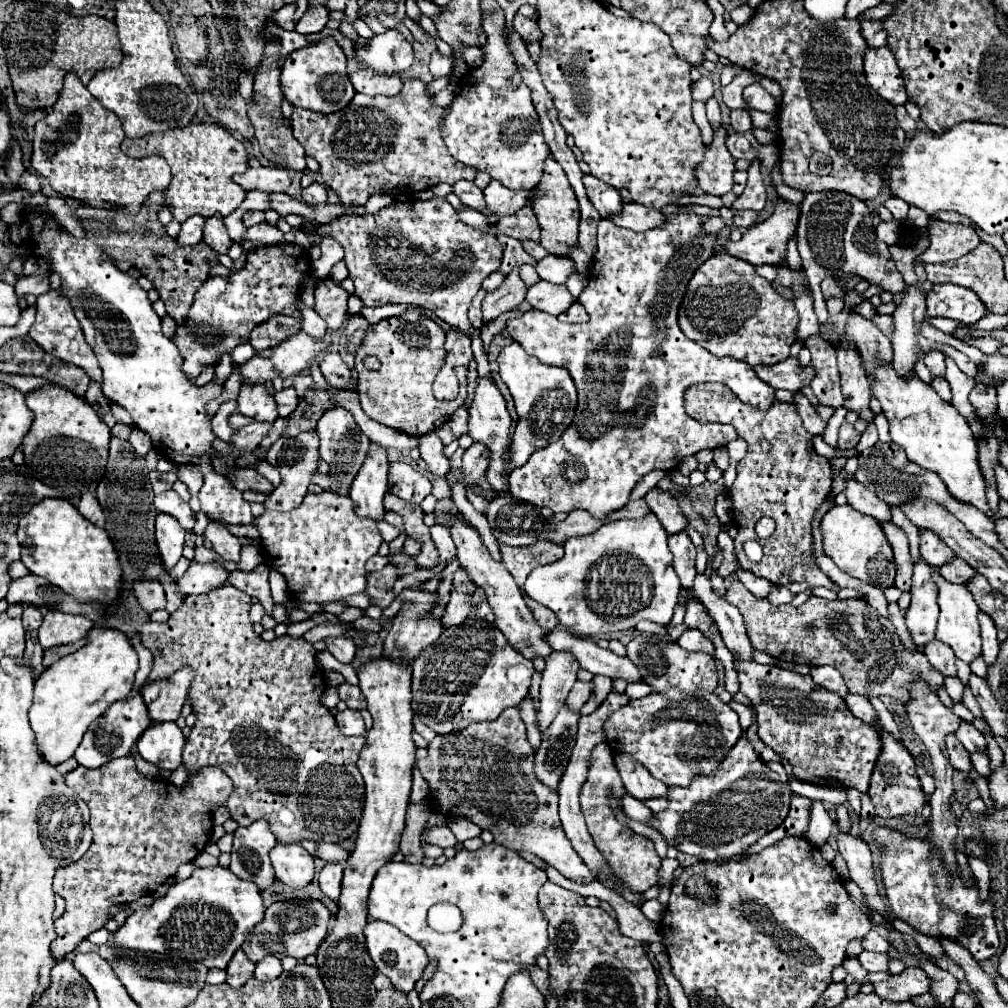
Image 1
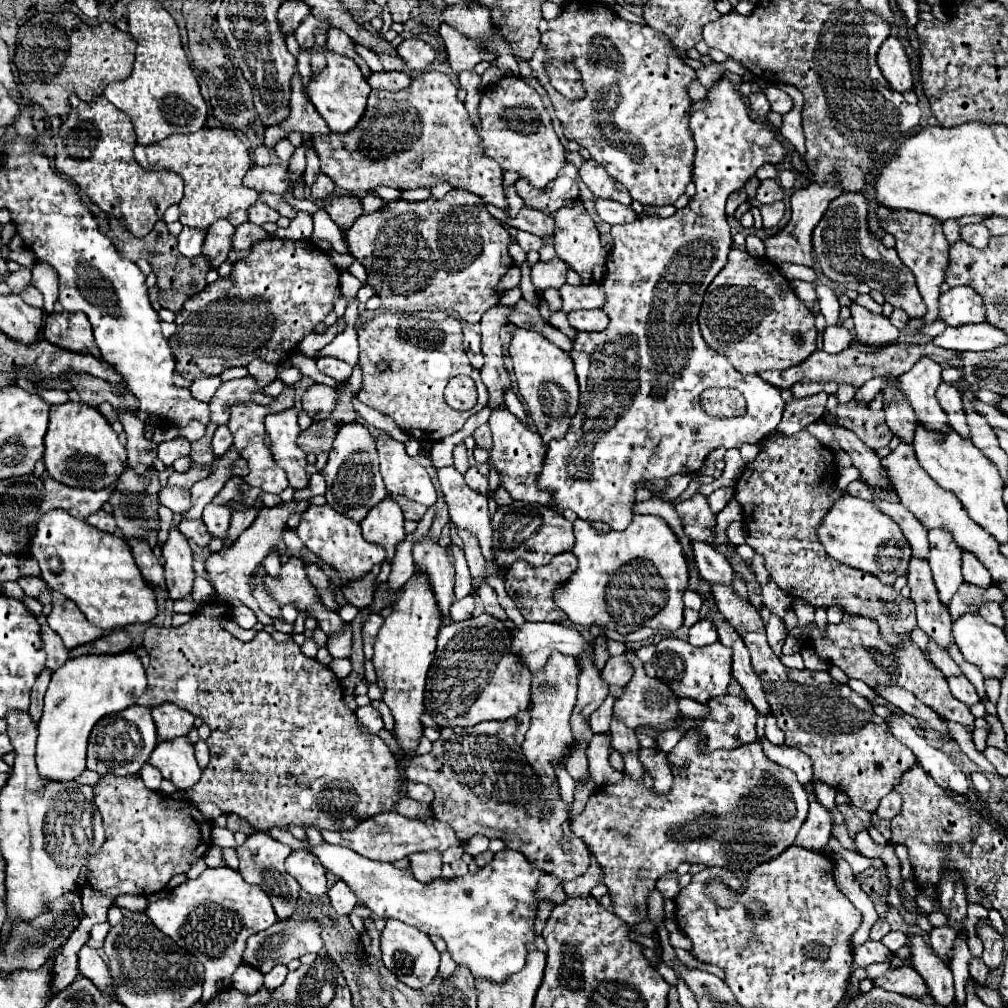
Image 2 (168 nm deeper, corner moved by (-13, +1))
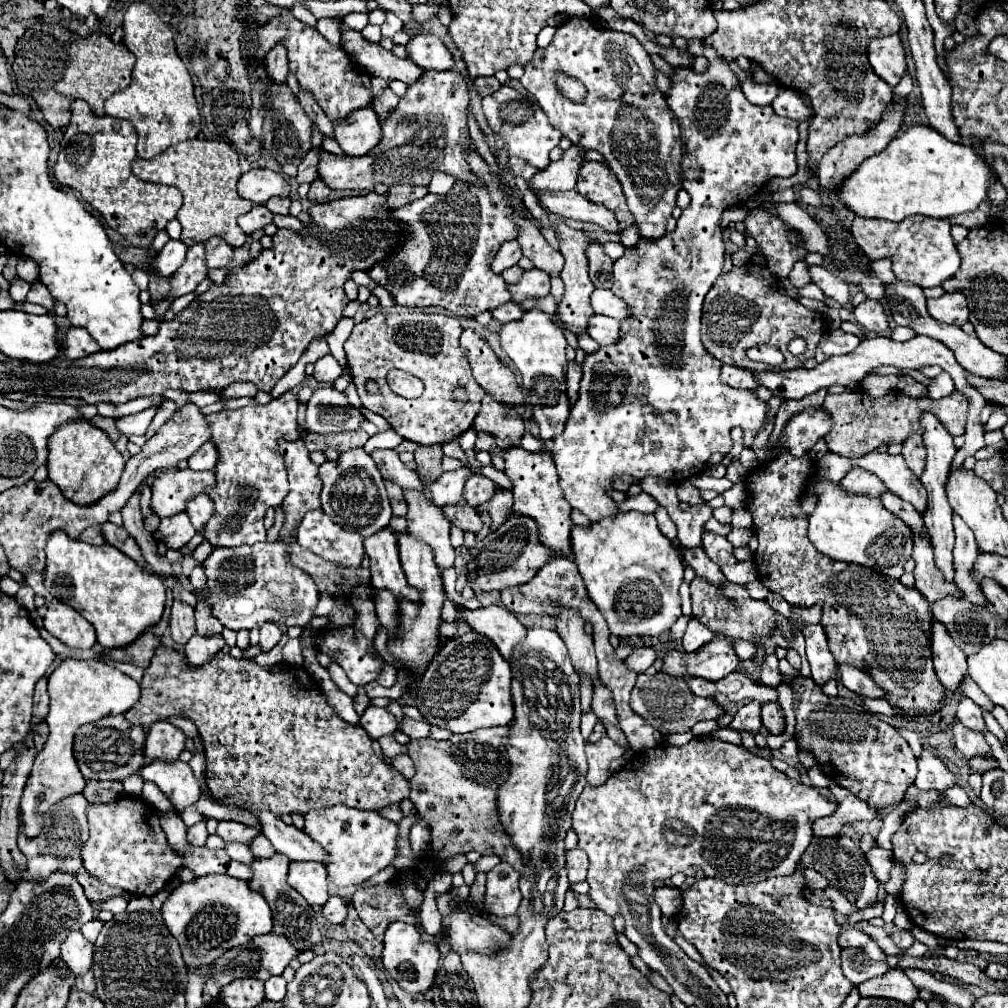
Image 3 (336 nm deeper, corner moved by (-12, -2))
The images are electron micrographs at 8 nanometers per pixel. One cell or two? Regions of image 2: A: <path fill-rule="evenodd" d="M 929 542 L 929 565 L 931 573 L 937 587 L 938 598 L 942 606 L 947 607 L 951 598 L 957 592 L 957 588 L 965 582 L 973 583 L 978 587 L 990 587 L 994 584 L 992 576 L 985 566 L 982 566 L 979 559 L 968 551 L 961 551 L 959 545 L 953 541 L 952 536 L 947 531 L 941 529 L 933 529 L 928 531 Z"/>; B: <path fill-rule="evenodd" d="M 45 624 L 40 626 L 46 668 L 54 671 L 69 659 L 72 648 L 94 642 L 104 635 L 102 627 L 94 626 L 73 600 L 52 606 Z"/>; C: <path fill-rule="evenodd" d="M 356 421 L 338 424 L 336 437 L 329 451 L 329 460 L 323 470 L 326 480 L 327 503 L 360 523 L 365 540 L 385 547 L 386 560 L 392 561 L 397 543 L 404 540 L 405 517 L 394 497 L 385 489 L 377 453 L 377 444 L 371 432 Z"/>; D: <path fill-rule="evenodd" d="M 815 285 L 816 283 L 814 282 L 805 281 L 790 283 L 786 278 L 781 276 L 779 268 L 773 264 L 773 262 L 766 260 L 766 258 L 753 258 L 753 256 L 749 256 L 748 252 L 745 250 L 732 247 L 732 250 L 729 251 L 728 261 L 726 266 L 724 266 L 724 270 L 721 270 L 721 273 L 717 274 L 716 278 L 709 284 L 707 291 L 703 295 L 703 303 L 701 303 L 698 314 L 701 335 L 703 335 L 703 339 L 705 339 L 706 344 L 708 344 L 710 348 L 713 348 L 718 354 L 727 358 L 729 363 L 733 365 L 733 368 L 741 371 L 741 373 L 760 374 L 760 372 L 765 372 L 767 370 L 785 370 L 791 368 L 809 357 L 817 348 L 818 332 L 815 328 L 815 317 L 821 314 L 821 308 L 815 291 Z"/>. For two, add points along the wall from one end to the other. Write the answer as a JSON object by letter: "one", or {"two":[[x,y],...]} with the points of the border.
{"A":{"two":[[961,551],[959,565],[964,579]]},"B":{"two":[[47,621],[48,625],[61,638],[62,643],[69,650]]},"C":{"two":[[387,494],[366,512],[360,522]]},"D":{"two":[[792,283],[791,287],[794,293],[815,316]]}}

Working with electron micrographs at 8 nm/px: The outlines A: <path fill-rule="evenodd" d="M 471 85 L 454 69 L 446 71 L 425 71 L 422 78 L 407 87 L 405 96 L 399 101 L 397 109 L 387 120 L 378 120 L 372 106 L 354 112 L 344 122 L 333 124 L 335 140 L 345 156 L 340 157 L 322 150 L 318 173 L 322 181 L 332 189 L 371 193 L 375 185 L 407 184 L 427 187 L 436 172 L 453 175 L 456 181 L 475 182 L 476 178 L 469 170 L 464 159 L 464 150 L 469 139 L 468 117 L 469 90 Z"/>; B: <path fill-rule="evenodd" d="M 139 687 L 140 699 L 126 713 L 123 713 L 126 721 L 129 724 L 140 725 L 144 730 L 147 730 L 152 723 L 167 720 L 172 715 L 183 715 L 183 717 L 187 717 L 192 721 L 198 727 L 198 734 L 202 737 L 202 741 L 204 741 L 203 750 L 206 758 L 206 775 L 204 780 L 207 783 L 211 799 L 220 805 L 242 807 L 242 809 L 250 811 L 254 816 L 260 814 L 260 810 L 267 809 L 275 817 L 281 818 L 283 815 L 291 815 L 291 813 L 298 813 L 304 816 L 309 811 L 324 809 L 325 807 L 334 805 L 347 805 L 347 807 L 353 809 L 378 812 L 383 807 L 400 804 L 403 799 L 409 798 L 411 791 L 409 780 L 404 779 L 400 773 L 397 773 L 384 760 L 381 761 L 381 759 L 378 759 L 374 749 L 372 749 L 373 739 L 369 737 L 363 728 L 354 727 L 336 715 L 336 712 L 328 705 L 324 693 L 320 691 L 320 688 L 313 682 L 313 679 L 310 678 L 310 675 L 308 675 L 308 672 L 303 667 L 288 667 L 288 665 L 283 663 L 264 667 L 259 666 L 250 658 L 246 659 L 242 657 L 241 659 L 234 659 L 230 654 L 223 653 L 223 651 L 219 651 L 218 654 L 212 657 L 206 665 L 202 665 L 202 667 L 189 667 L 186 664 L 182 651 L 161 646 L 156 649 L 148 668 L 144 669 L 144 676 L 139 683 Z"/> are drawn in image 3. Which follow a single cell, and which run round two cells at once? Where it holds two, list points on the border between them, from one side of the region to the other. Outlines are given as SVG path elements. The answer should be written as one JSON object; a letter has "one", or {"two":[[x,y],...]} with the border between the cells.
{"A":{"two":[[382,121],[380,123],[382,130],[381,138],[369,152],[362,156],[345,156]]},"B":"one"}

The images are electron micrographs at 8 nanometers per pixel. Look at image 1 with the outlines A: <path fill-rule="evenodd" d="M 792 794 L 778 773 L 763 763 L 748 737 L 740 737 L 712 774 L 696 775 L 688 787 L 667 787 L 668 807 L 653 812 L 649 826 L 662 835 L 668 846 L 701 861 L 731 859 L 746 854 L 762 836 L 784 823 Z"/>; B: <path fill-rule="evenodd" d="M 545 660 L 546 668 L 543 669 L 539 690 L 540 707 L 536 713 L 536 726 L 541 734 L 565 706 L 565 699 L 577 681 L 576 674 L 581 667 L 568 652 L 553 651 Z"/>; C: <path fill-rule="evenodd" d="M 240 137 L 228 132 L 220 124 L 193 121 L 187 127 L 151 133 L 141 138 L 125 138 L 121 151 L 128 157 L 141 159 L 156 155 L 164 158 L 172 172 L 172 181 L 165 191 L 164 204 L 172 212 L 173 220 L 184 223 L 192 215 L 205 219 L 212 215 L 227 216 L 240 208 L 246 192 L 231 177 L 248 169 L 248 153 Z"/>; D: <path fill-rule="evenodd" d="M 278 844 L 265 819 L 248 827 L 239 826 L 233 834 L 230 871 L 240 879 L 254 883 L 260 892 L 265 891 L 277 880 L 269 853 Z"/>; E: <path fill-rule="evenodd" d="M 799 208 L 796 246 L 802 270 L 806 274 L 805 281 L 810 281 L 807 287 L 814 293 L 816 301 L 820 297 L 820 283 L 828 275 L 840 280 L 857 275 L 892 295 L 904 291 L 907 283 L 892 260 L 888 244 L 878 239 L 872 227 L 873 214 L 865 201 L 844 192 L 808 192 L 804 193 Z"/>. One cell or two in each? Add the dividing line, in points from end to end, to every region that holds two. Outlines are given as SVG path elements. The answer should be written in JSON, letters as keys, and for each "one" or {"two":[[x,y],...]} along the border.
{"A":"one","B":"one","C":"one","D":"one","E":"one"}

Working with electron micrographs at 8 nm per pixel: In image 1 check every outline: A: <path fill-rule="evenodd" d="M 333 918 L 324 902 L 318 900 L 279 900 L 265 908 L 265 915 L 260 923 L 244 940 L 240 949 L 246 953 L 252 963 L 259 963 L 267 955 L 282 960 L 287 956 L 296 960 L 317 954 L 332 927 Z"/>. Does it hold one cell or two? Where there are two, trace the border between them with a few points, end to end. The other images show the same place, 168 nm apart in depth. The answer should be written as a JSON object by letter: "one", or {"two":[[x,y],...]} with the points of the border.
{"A":"one"}

